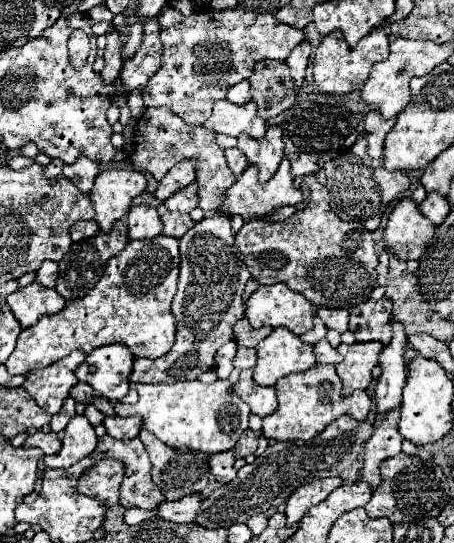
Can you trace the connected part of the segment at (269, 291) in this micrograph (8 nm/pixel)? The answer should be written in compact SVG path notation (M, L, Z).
M274 283L274 285L260 285L246 301L246 319L254 329L260 329L262 325L270 327L288 327L296 335L304 335L312 329L314 319L314 307L300 295L294 293L286 283Z

